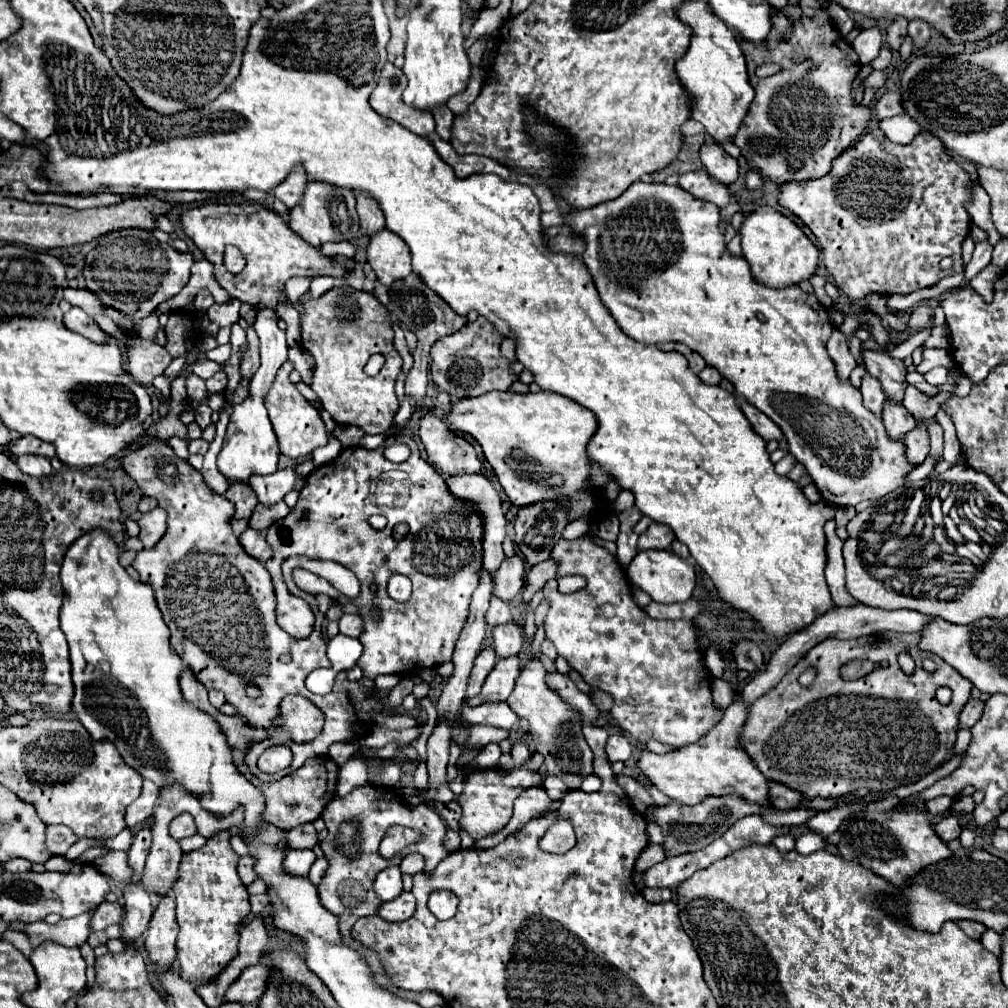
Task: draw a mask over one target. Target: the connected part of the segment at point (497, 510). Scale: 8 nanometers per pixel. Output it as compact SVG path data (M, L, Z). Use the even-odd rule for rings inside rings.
M458 475L456 479L448 477L446 485L450 489L450 493L460 499L462 503L470 505L472 509L476 509L476 513L480 515L482 521L482 529L484 529L484 537L482 537L482 563L484 567L488 567L488 571L496 571L496 567L500 567L504 553L502 553L502 541L506 537L506 517L502 513L502 503L500 503L500 495L496 493L496 489L490 485L490 481L484 475Z

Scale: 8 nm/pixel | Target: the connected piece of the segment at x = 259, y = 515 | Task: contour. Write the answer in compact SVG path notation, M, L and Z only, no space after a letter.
M284 501L276 503L276 507L260 507L260 503L258 503L258 507L256 507L254 513L252 513L250 527L252 527L254 531L264 531L264 529L268 529L272 523L284 519L284 517L288 515L288 511L290 511L290 509L288 509L288 505L286 505Z

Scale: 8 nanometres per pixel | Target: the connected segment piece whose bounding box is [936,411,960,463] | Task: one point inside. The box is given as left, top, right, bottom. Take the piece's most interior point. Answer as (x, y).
(951, 446)

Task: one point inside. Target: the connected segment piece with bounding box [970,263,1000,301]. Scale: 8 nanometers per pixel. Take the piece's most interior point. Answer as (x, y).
(983, 283)

